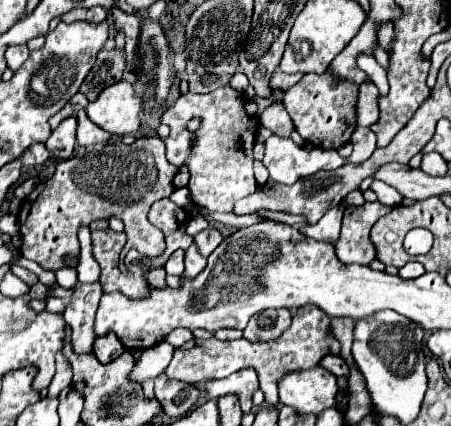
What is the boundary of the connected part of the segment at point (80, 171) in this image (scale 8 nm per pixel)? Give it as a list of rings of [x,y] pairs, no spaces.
[[[160,137],[136,139],[132,145],[124,145],[114,139],[104,145],[96,145],[82,157],[72,155],[70,159],[56,163],[56,173],[32,191],[18,215],[22,255],[44,269],[66,267],[62,257],[76,257],[80,253],[76,237],[78,227],[90,225],[94,219],[108,219],[116,215],[124,221],[128,235],[120,254],[120,270],[127,272],[124,258],[131,249],[144,257],[158,257],[164,251],[164,235],[156,227],[150,227],[146,215],[154,201],[172,195],[172,179],[176,173],[178,169],[166,161],[164,141]]]

